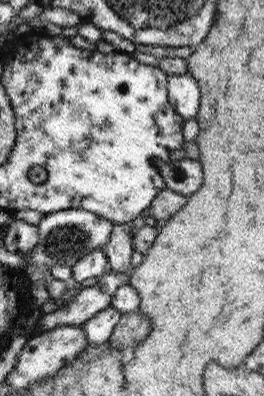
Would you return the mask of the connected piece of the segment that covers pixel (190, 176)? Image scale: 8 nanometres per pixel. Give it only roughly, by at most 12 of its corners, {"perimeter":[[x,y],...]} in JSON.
{"perimeter":[[198,161],[161,166],[167,188],[192,195],[202,185]]}

